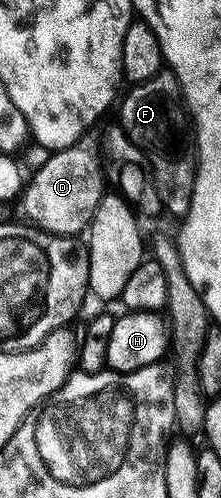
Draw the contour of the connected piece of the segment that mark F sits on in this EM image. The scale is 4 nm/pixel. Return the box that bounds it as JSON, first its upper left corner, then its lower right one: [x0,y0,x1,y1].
[119,70,197,218]

